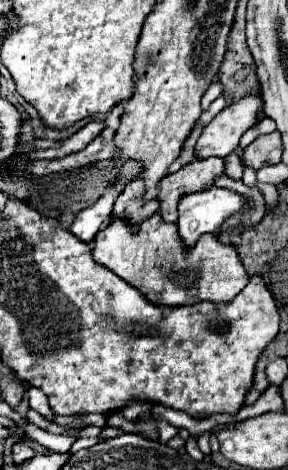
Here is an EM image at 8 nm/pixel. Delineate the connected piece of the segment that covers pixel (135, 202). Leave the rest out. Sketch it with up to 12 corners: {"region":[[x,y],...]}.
{"region":[[133,179],[117,197],[111,219],[127,221],[131,231],[159,209],[143,201],[145,185]]}

